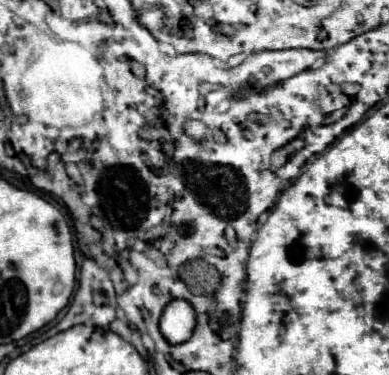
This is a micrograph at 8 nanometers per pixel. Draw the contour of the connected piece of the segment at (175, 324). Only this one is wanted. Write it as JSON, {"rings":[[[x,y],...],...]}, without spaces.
{"rings":[[[173,300],[165,306],[161,316],[161,334],[169,344],[183,344],[189,340],[195,326],[195,314],[189,302]]]}

